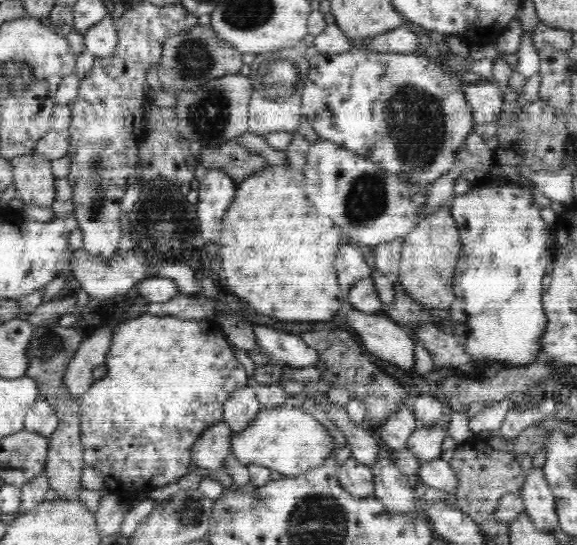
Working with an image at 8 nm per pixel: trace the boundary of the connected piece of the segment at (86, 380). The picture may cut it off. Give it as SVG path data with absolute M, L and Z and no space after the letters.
M108 326L98 327L91 336L80 343L74 358L70 361L64 374L63 388L68 389L79 400L94 384L92 370L104 362L112 342L112 329Z

